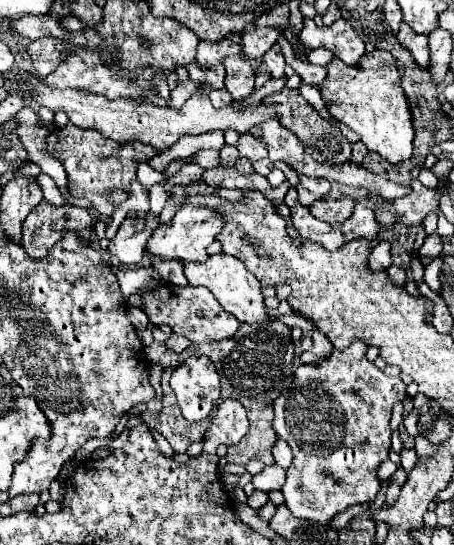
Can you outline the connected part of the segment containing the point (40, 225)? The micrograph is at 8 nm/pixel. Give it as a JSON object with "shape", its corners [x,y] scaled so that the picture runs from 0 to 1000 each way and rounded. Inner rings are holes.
{"shape":[[[90,369],[51,406],[51,428],[46,428],[46,453],[77,475],[95,475],[104,472],[104,464],[112,461],[112,453],[121,453],[121,446],[130,446],[130,439],[139,439],[139,431],[148,428],[170,428],[174,439],[196,442],[200,428],[205,428],[205,402],[200,391],[192,383],[178,380],[152,380],[152,376],[134,376],[121,380],[104,369]]]}

